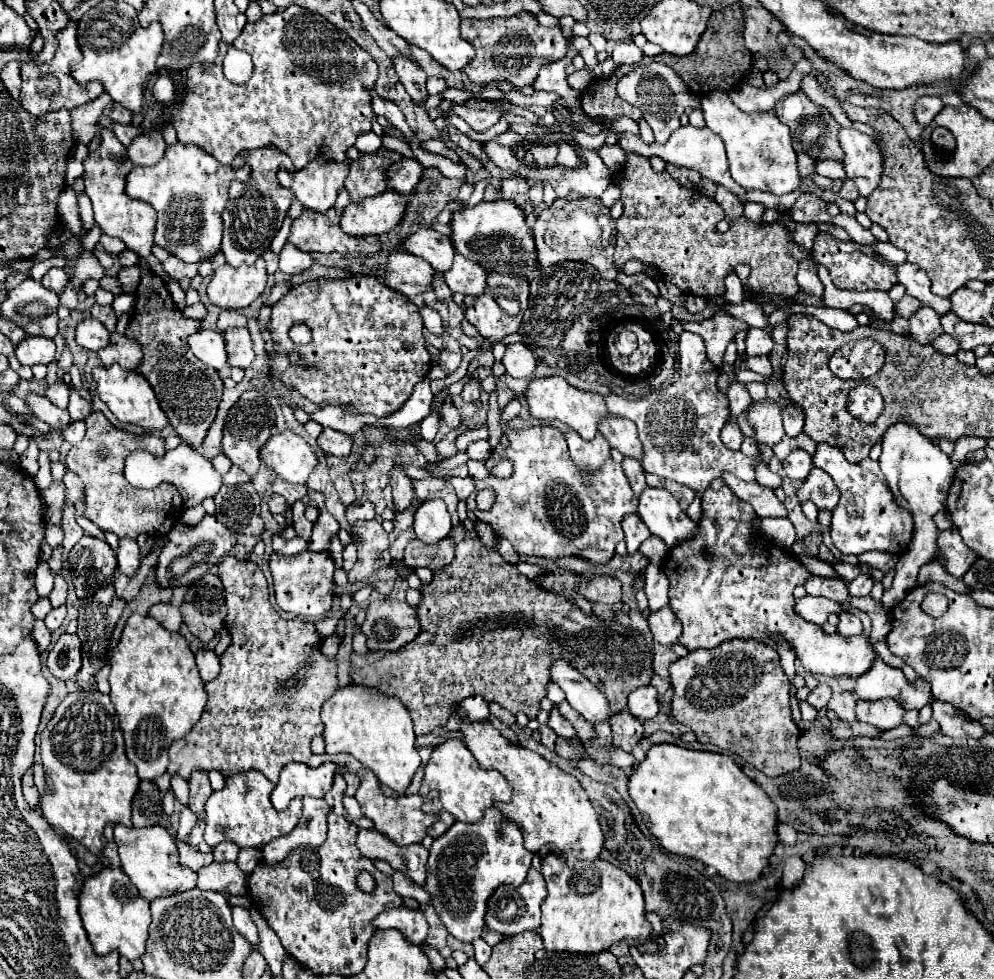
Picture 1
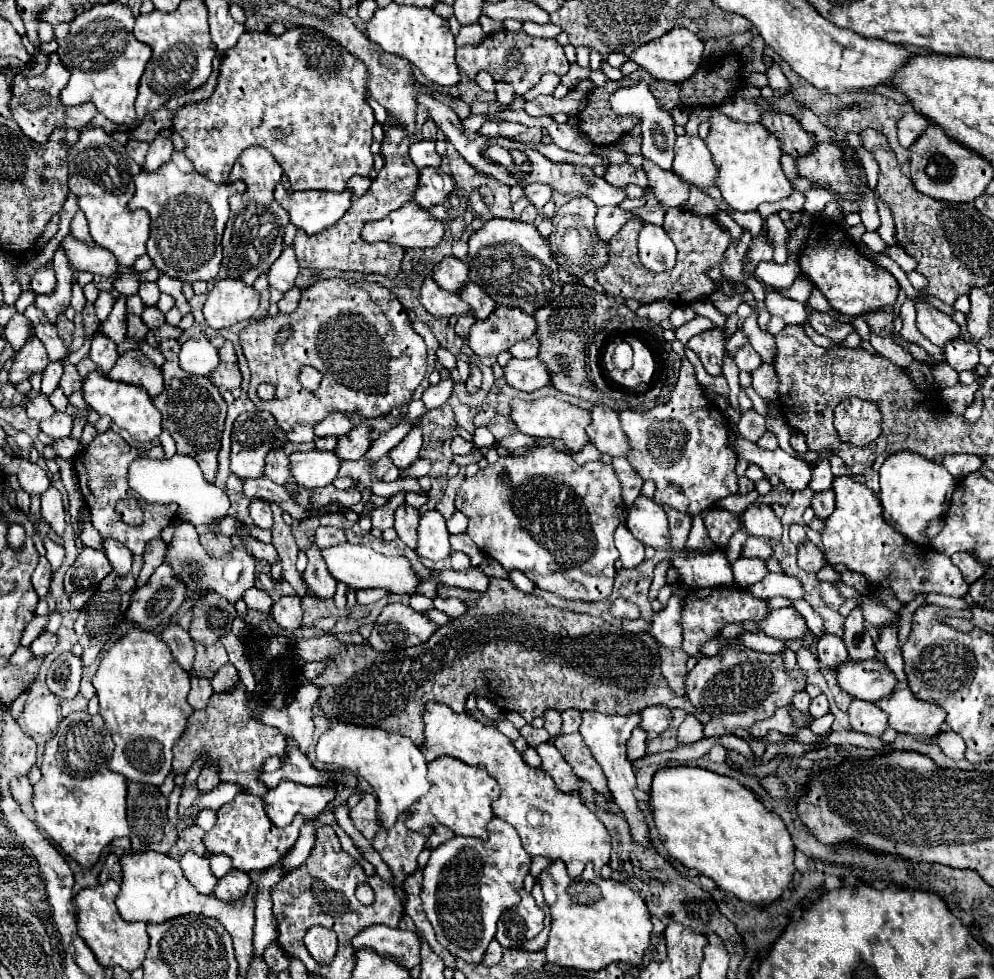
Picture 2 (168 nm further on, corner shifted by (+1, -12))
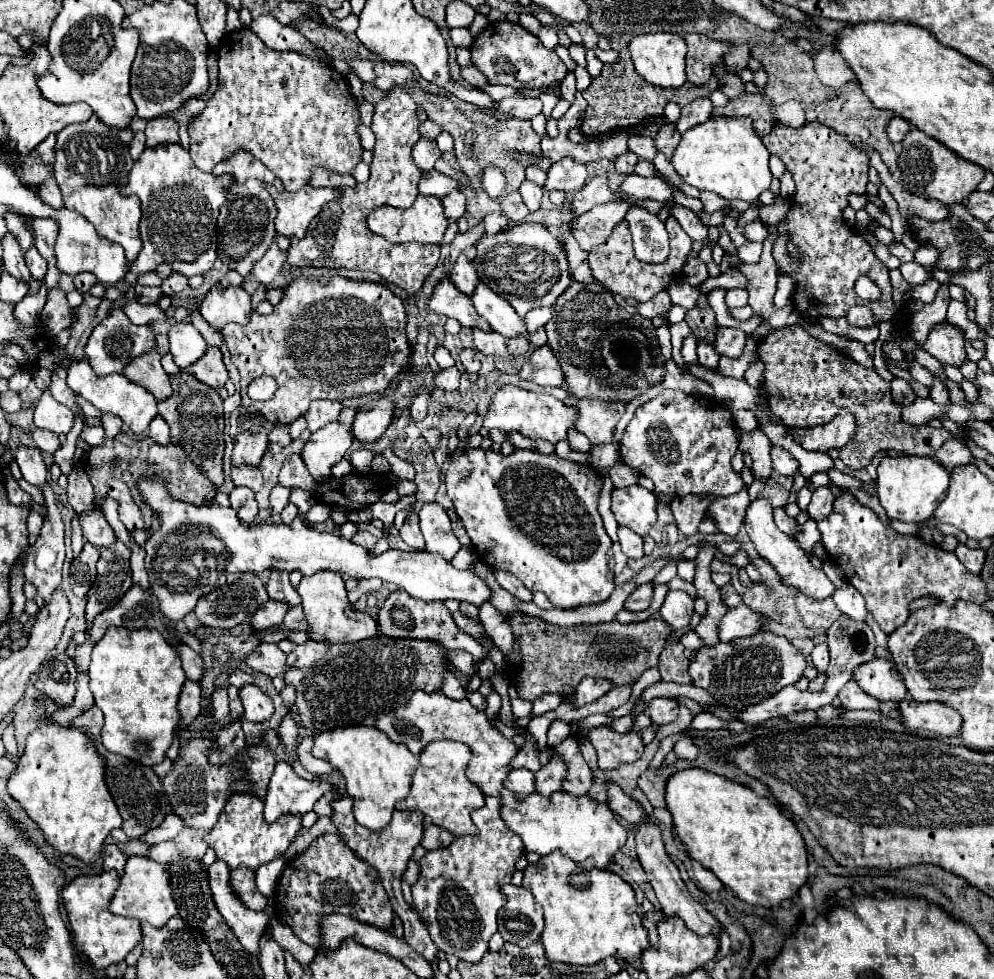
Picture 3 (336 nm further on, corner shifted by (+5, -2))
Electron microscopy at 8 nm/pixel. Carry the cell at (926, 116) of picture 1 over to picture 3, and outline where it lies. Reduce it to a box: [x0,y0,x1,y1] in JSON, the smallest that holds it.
[888,116,912,142]

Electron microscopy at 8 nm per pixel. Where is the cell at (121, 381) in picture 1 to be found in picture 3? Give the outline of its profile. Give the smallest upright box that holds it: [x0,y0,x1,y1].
[68,360,158,434]

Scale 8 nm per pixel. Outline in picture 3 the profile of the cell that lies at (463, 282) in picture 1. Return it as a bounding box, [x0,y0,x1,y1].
[470,282,528,338]

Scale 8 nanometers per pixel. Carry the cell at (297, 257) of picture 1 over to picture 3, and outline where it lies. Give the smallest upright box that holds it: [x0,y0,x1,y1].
[252,244,288,286]

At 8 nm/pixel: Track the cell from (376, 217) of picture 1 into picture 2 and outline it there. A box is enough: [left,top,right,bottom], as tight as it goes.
[362,202,444,248]

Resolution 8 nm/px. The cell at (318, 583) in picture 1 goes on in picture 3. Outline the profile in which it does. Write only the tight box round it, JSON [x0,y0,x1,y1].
[250,600,290,630]

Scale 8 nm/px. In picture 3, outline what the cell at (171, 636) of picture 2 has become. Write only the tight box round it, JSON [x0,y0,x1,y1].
[176,642,204,682]

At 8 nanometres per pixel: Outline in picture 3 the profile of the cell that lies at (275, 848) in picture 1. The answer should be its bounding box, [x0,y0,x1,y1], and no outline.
[110,856,178,926]

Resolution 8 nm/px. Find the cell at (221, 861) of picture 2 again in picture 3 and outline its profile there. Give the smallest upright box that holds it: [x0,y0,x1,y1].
[208,860,274,958]

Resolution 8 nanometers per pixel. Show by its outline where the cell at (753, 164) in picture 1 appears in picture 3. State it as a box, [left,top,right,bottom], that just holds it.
[672,118,772,202]

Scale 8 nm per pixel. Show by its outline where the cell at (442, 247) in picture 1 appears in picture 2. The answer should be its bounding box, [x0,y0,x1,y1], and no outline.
[434,256,468,294]

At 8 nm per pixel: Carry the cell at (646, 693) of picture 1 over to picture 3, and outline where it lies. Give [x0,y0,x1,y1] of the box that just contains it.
[648,698,678,726]

